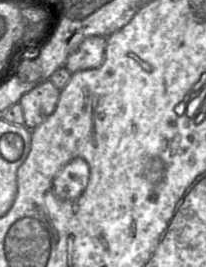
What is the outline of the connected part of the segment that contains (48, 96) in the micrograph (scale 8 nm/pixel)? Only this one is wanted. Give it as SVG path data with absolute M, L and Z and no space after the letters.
M46 80L24 95L19 100L24 115L24 125L32 130L46 120L56 109L60 90Z

